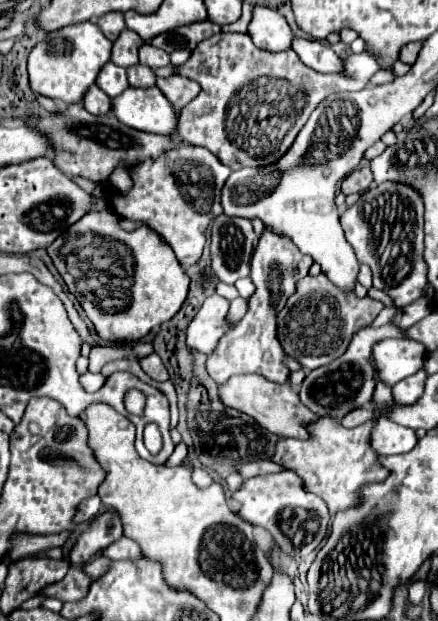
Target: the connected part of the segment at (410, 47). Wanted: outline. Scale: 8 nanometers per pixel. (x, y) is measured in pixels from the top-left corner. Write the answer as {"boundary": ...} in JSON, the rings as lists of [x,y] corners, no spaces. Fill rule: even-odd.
{"boundary":[[[420,41],[408,43],[408,45],[404,45],[404,47],[400,49],[398,59],[400,59],[400,61],[404,61],[404,63],[408,63],[408,65],[412,65],[412,63],[416,61],[416,55],[418,55],[418,51],[420,51],[421,48],[422,43],[420,43]]]}

